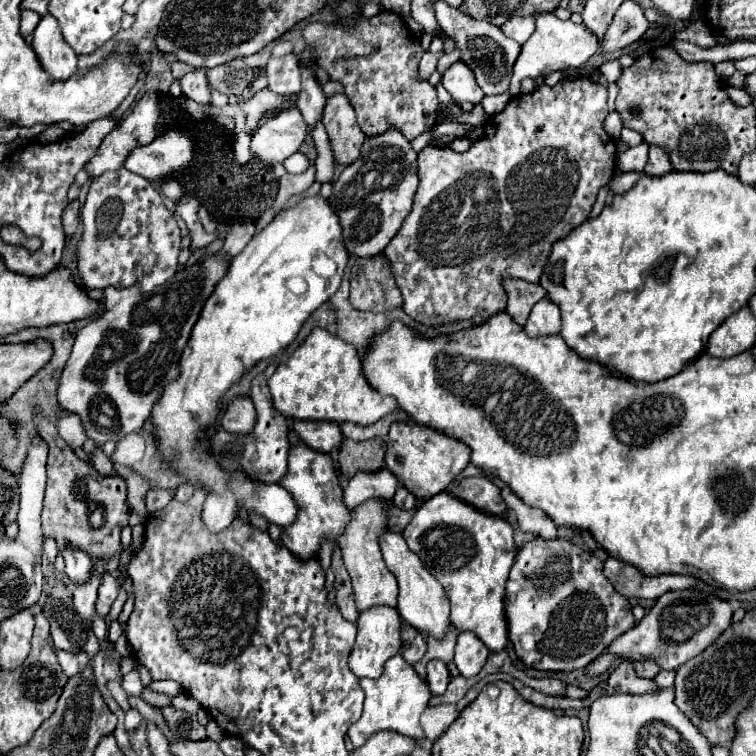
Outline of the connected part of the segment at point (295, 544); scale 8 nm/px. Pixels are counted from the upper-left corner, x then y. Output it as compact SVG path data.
M306 444L294 446L290 448L288 456L288 476L284 476L280 484L296 498L300 506L296 522L290 528L284 528L280 536L282 544L300 560L314 558L320 552L324 540L332 542L334 550L340 548L338 538L342 536L350 522L350 510L342 502L342 486L334 472L332 458L328 454L308 448Z

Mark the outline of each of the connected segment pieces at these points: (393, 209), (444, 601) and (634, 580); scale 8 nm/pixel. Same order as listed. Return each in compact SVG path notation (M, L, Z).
M388 128L380 136L366 138L360 156L334 182L332 196L328 200L340 216L344 244L350 254L382 254L386 244L400 230L404 216L412 210L412 198L418 188L416 156L418 152L412 148L412 142L408 142L398 128Z
M392 530L382 532L380 550L382 550L388 570L396 576L398 586L400 586L398 612L400 612L402 620L408 622L412 628L416 628L418 632L442 642L450 630L450 604L448 604L448 596L446 596L442 584L420 564L420 558L414 552L410 552L410 548L406 546L406 540L400 532L392 532Z
M608 558L604 562L604 574L614 588L626 598L660 598L670 590L692 588L698 580L694 576L644 576L636 566Z

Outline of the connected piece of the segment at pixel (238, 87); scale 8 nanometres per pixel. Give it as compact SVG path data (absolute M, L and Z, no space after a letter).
M232 60L228 64L220 64L216 68L206 70L208 82L212 88L220 90L226 96L240 94L254 80L254 68L250 68L242 60Z

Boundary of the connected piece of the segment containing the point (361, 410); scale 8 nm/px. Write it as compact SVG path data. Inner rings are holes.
M314 328L294 354L276 368L268 386L274 408L292 420L328 420L368 426L398 410L392 396L378 394L364 380L358 350L322 328Z

